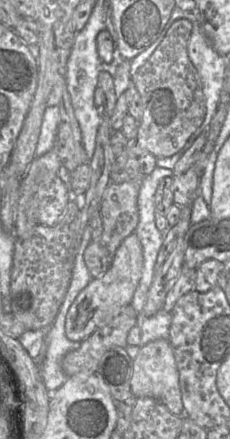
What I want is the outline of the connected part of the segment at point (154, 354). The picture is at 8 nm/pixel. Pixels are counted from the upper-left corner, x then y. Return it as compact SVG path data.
M158 339L140 347L133 360L131 392L137 398L155 398L174 415L186 417L179 385L179 372L174 351L168 339Z

